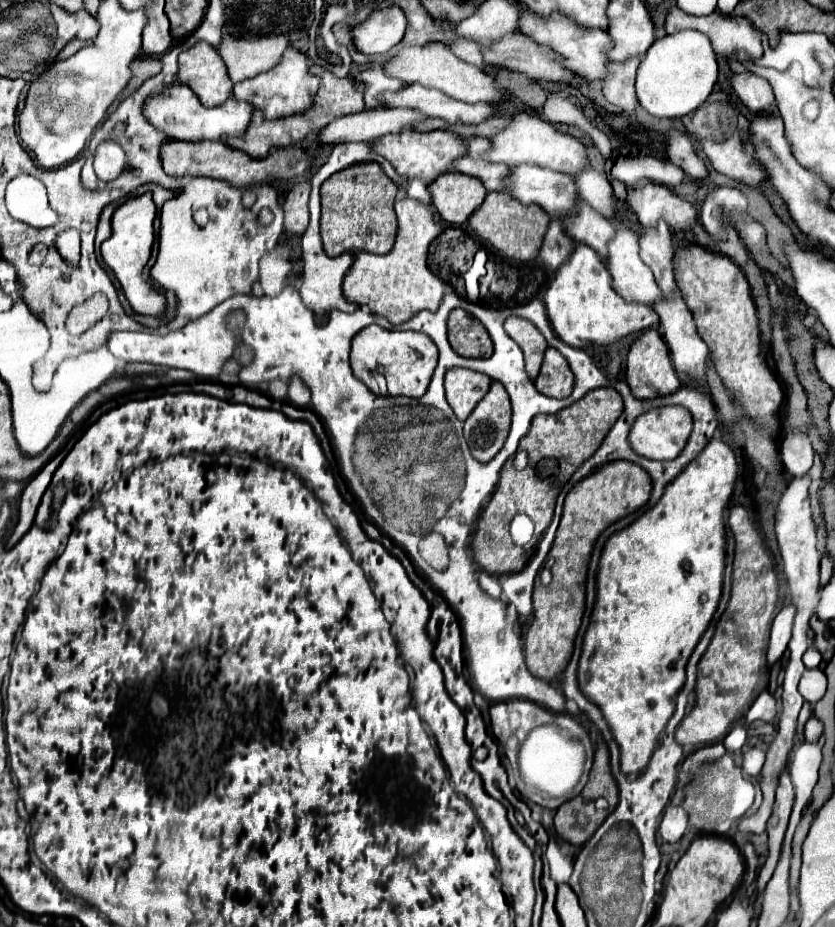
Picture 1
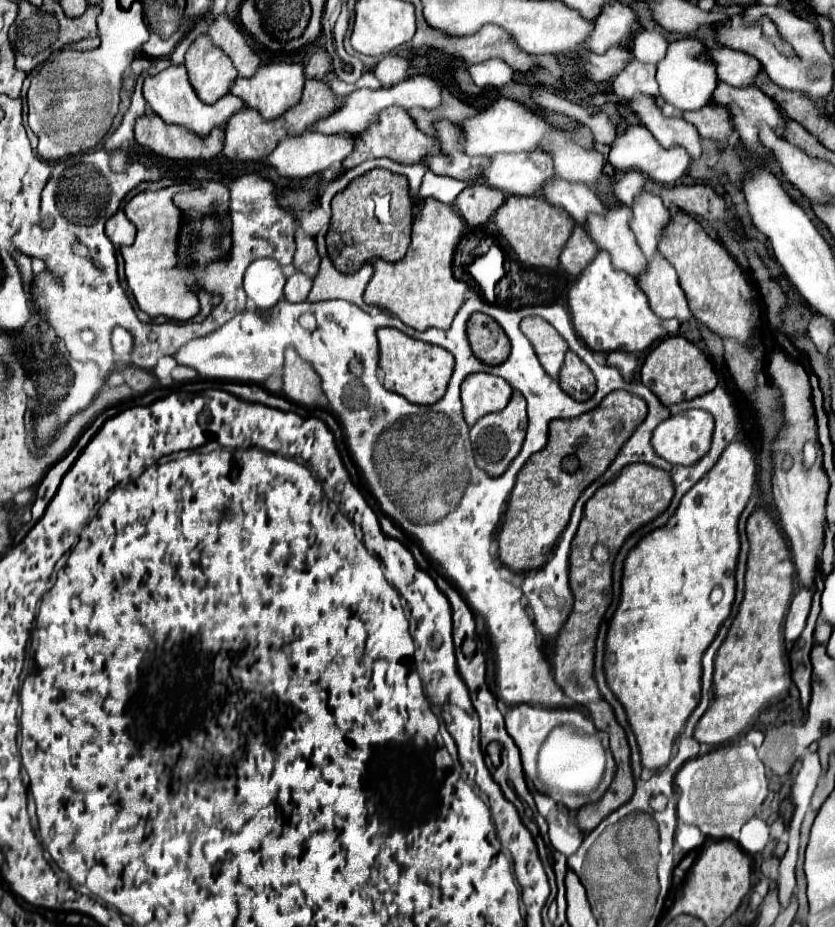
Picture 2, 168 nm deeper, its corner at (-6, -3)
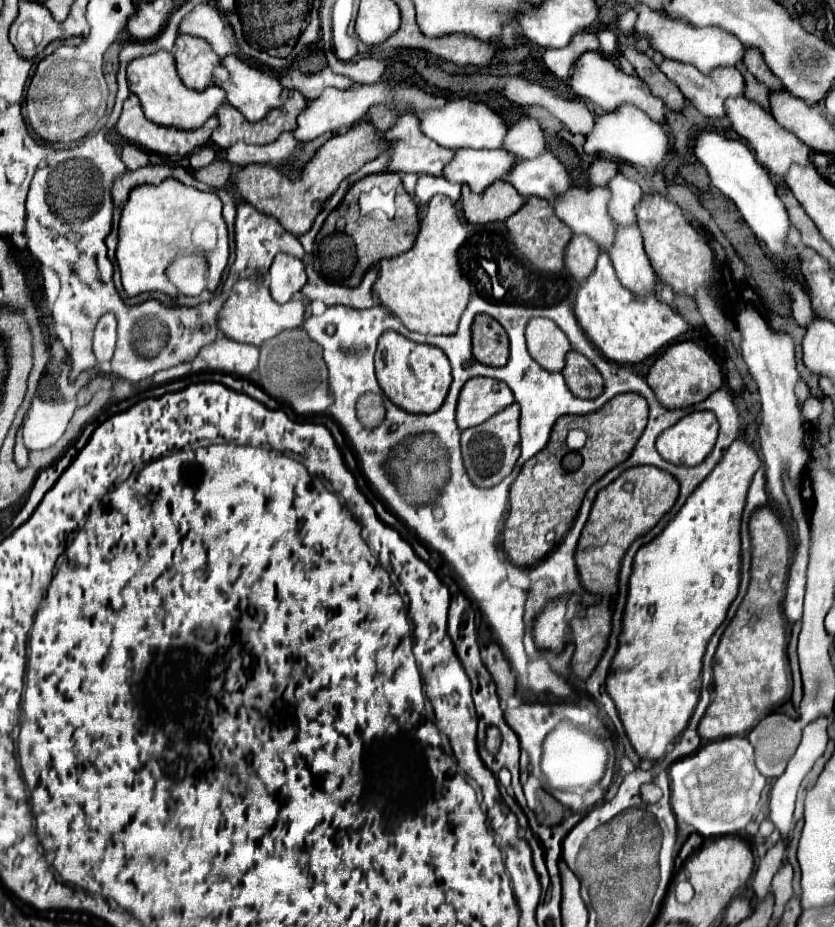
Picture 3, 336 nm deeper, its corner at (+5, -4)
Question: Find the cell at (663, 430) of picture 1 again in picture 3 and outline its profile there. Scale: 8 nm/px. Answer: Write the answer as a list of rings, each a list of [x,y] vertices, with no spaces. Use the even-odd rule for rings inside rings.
[[[693,411],[657,439],[659,455],[673,465],[699,465],[717,441],[717,419],[711,411]]]

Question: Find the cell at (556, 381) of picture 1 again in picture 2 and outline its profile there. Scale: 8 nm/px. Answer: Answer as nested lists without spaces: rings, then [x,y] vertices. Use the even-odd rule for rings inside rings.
[[[574,352],[566,354],[564,366],[560,368],[560,374],[558,374],[558,382],[560,382],[560,388],[576,400],[588,400],[596,390],[590,368]]]

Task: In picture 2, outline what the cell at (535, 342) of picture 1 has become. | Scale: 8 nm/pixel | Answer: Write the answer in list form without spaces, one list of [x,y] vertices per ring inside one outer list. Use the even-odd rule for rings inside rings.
[[[528,316],[520,322],[522,334],[530,340],[536,350],[536,356],[546,370],[548,376],[558,378],[558,370],[564,362],[564,354],[568,352],[568,344],[564,338],[540,316]]]

